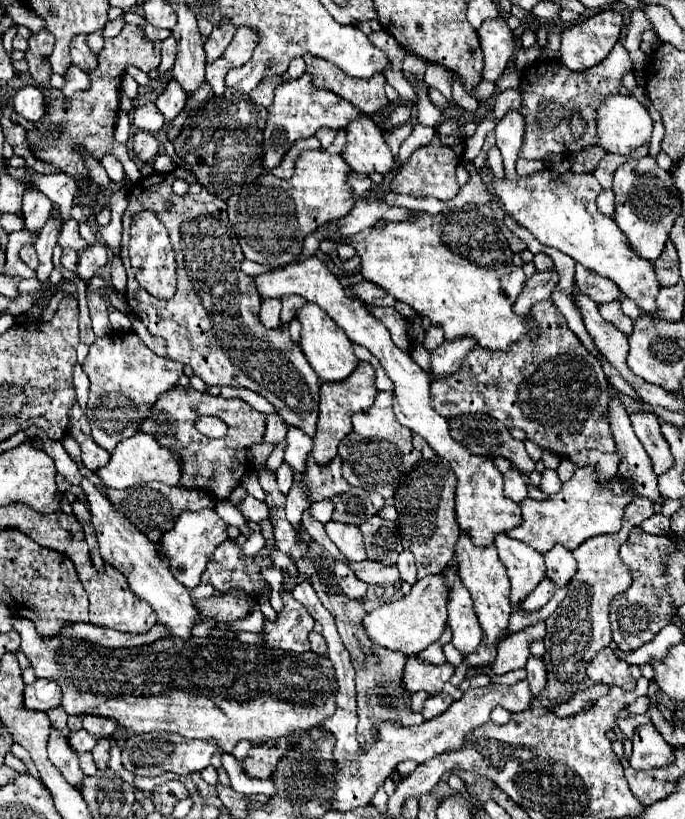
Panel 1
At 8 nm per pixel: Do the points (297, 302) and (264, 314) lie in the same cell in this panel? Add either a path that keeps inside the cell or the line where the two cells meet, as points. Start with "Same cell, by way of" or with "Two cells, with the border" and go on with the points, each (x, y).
Two cells, with the border (280, 298), (282, 303), (280, 318), (283, 325)

